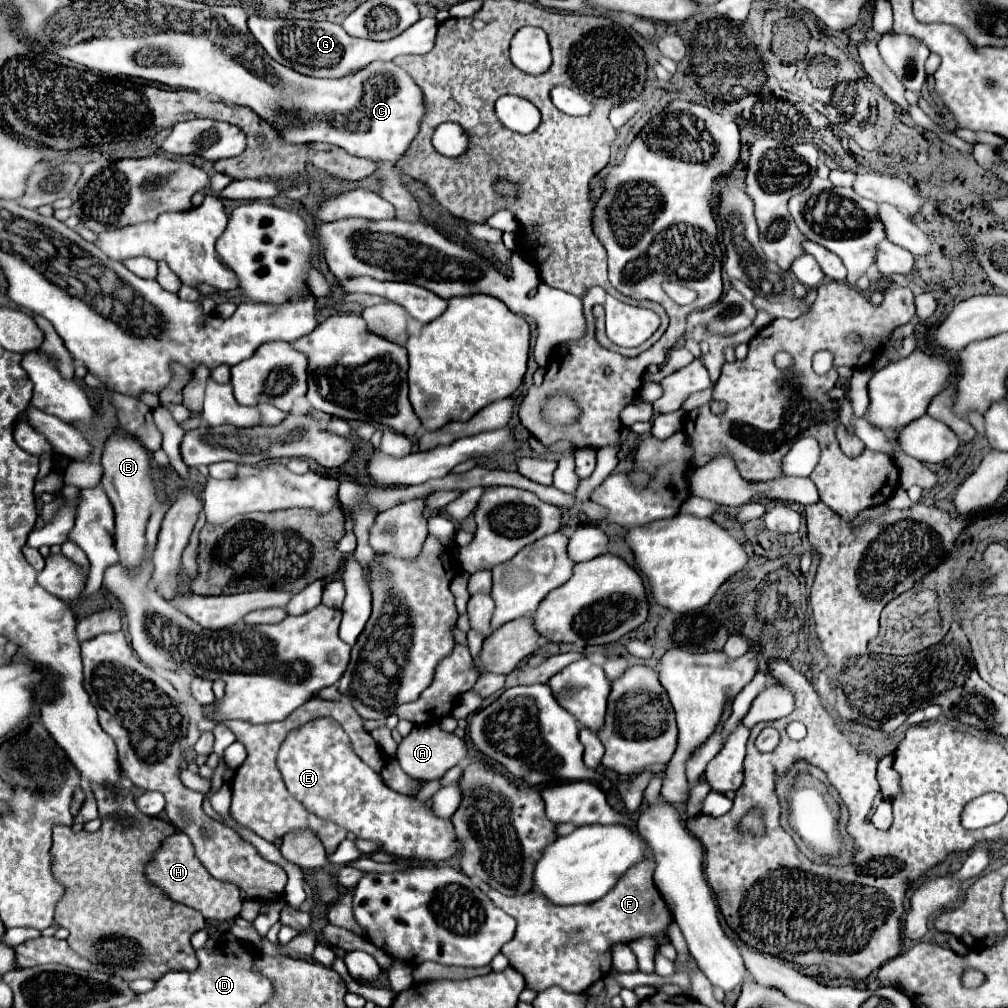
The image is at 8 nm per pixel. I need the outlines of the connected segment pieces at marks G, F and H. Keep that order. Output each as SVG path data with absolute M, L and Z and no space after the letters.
M250 15L248 29L256 37L256 41L264 47L264 51L276 59L278 63L312 77L342 77L352 71L366 67L376 59L394 59L398 55L424 55L432 51L438 31L438 21L432 17L424 17L408 27L404 33L390 41L372 41L358 39L346 35L342 25L328 21L306 21L306 19L268 19Z
M642 861L634 865L606 897L570 907L546 903L546 899L534 891L506 897L490 889L488 897L494 905L518 921L516 935L502 947L502 953L510 965L524 975L526 987L540 993L556 985L566 993L584 993L592 983L610 973L614 945L626 945L652 935L668 935L674 919L652 881L654 867L654 861Z
M176 833L170 839L166 839L154 855L154 859L146 867L146 877L160 887L170 899L184 903L192 909L202 911L206 919L216 919L216 921L232 921L240 915L242 911L242 897L240 889L234 883L214 879L206 867L200 863L200 859L194 853L194 845L190 843L190 837L184 833Z

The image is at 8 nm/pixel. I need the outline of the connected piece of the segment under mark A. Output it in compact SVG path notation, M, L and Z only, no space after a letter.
M438 723L432 725L416 725L406 737L402 737L398 749L396 749L396 761L402 767L406 775L412 779L422 779L422 781L432 781L440 779L450 767L458 765L460 761L466 759L466 745L460 737L454 733L446 733L438 727Z

